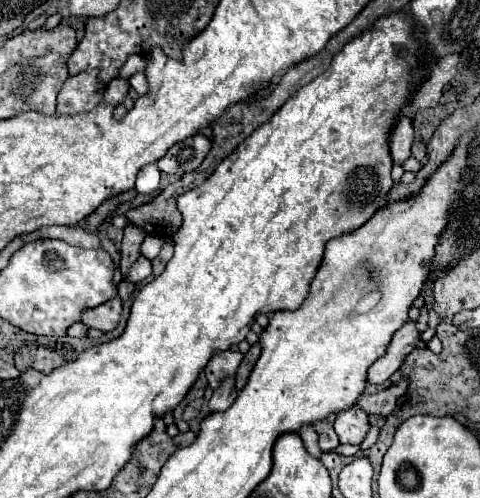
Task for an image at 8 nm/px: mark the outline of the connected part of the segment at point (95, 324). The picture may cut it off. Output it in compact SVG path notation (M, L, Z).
M116 296L114 300L108 300L106 304L100 304L96 308L88 308L82 312L82 324L86 328L96 328L102 332L110 332L116 328L122 314L122 302Z

